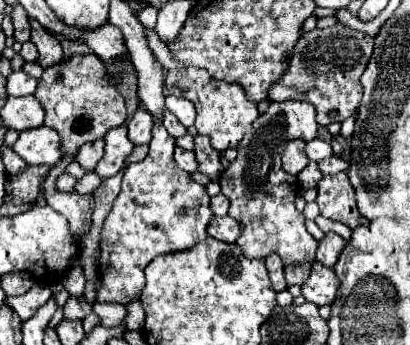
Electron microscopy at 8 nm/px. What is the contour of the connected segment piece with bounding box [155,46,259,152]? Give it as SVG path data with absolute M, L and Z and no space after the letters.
M159 46L159 48L155 48L155 52L157 52L157 58L163 64L163 68L167 68L165 88L169 90L169 94L183 96L183 98L187 98L187 100L191 100L195 104L195 108L197 108L195 128L199 130L199 134L209 136L211 138L211 146L217 152L223 152L227 148L235 148L241 142L241 138L251 130L253 120L259 116L257 104L247 100L243 88L237 86L237 84L215 80L201 68L179 66L171 58L171 52L167 48Z

